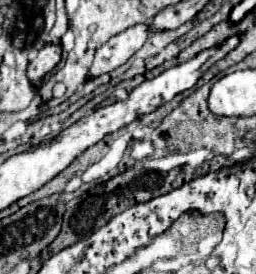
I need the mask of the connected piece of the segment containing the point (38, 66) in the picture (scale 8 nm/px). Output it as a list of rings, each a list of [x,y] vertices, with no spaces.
[[[45,44],[45,48],[39,50],[39,54],[29,62],[27,66],[27,78],[31,84],[37,84],[43,80],[45,74],[49,74],[61,60],[61,46],[59,44]]]

